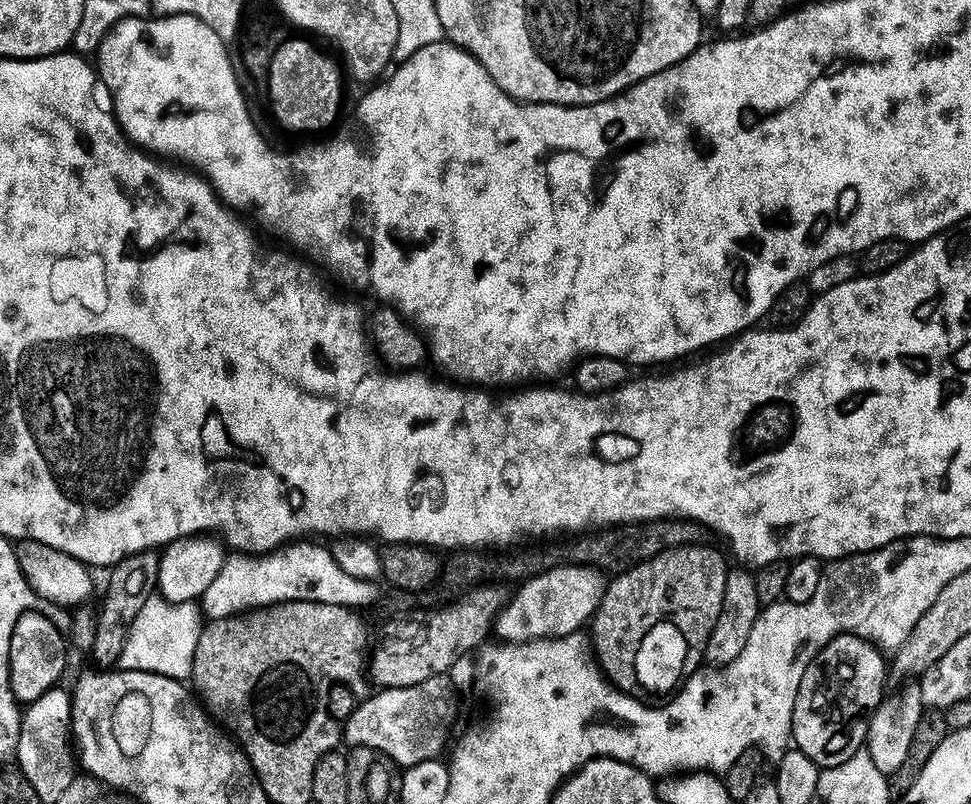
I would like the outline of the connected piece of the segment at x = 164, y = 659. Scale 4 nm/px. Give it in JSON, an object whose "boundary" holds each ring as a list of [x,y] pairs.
{"boundary":[[[163,598],[148,601],[128,630],[119,667],[125,672],[153,672],[171,680],[191,681],[200,636],[206,627],[206,620],[200,617],[196,607],[195,603],[173,604]]]}

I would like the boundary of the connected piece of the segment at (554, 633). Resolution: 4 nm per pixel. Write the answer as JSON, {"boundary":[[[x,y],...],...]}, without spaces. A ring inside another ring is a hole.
{"boundary":[[[561,564],[548,573],[527,579],[521,592],[517,591],[500,613],[496,621],[497,637],[505,643],[527,644],[573,636],[595,617],[607,585],[607,575],[599,567],[586,564]]]}

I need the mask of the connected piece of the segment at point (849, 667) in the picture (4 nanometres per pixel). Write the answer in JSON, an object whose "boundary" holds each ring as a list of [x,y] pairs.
{"boundary":[[[845,634],[837,640],[831,640],[806,670],[794,710],[791,739],[794,744],[796,742],[795,747],[805,752],[821,769],[842,766],[850,758],[861,755],[863,748],[860,747],[868,740],[868,726],[872,715],[886,700],[884,683],[888,680],[888,668],[883,659],[885,660],[885,657],[876,645],[869,644],[860,636]]]}

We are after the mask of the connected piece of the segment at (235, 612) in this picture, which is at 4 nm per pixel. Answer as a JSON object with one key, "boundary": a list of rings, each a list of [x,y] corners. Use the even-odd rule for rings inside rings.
{"boundary":[[[302,540],[285,545],[271,553],[253,554],[238,552],[225,561],[222,573],[214,580],[204,597],[202,606],[208,620],[231,620],[240,615],[275,604],[306,601],[340,605],[353,610],[360,606],[371,607],[382,596],[377,581],[362,581],[346,574],[328,549],[314,542]]]}

